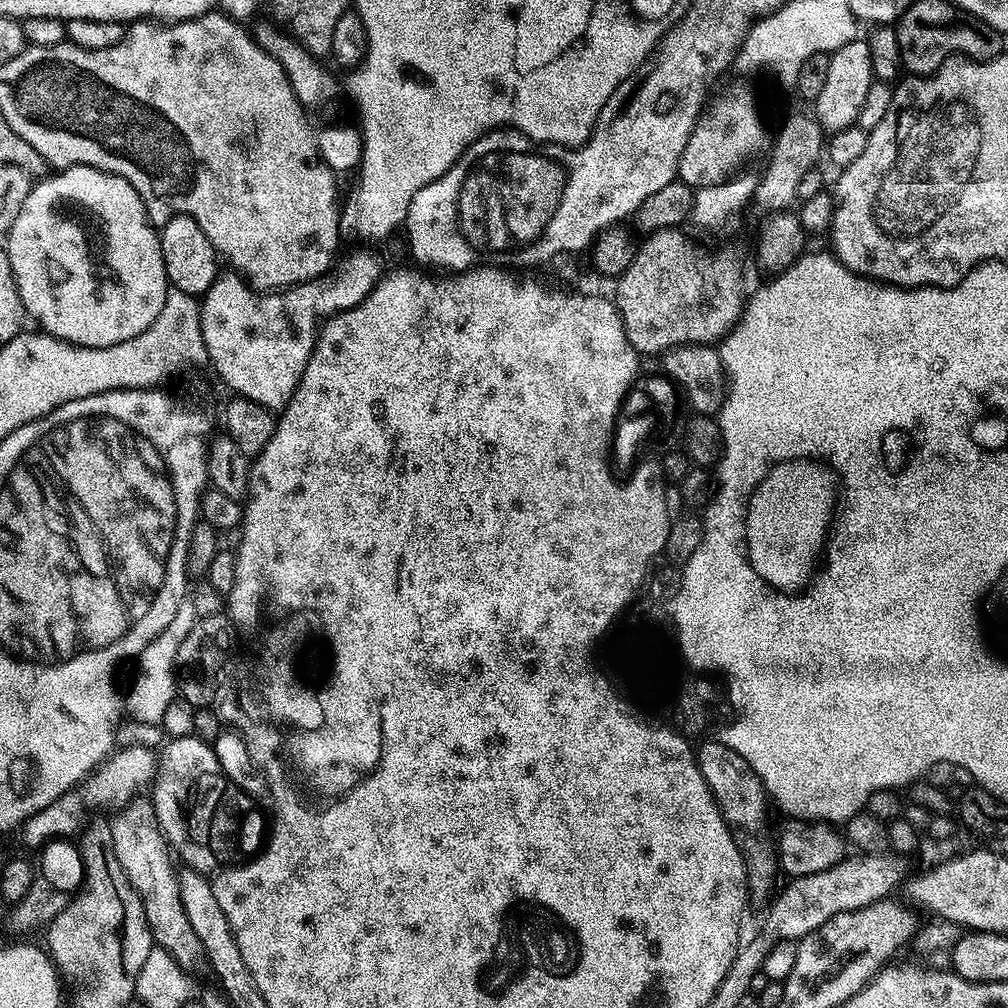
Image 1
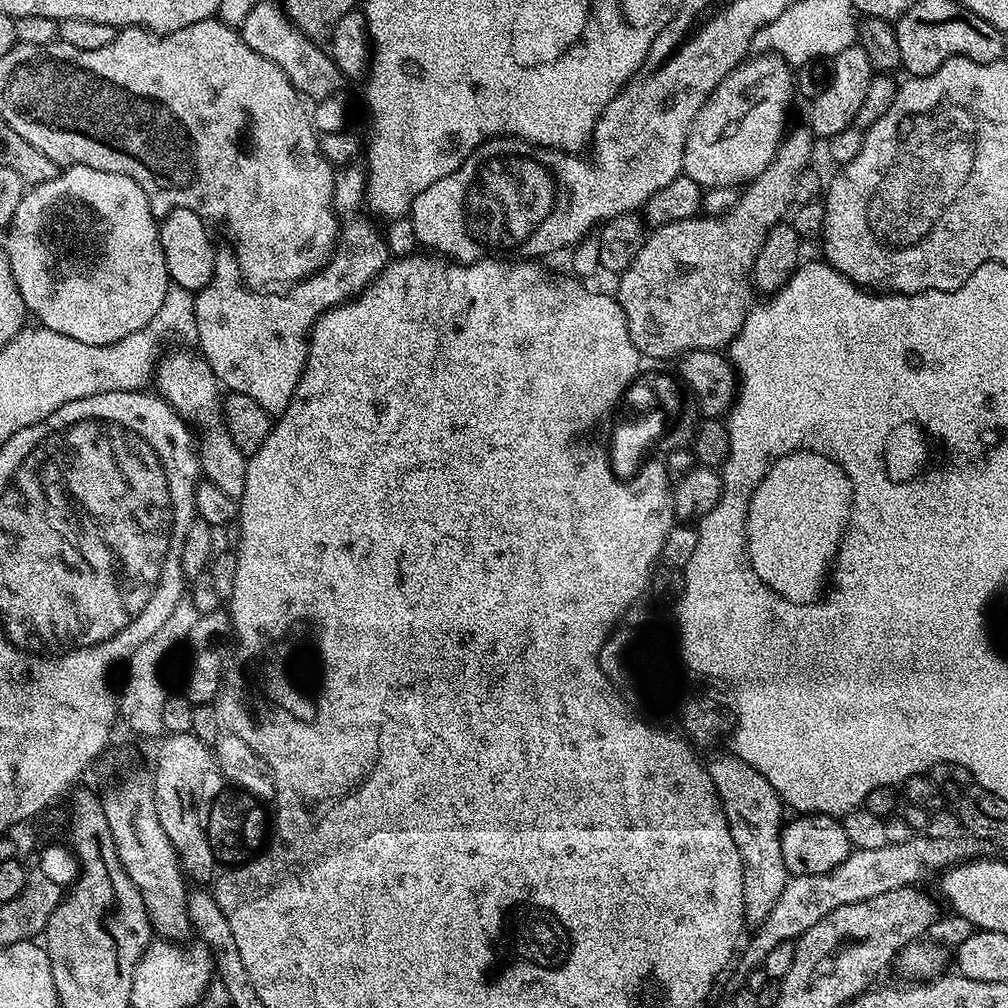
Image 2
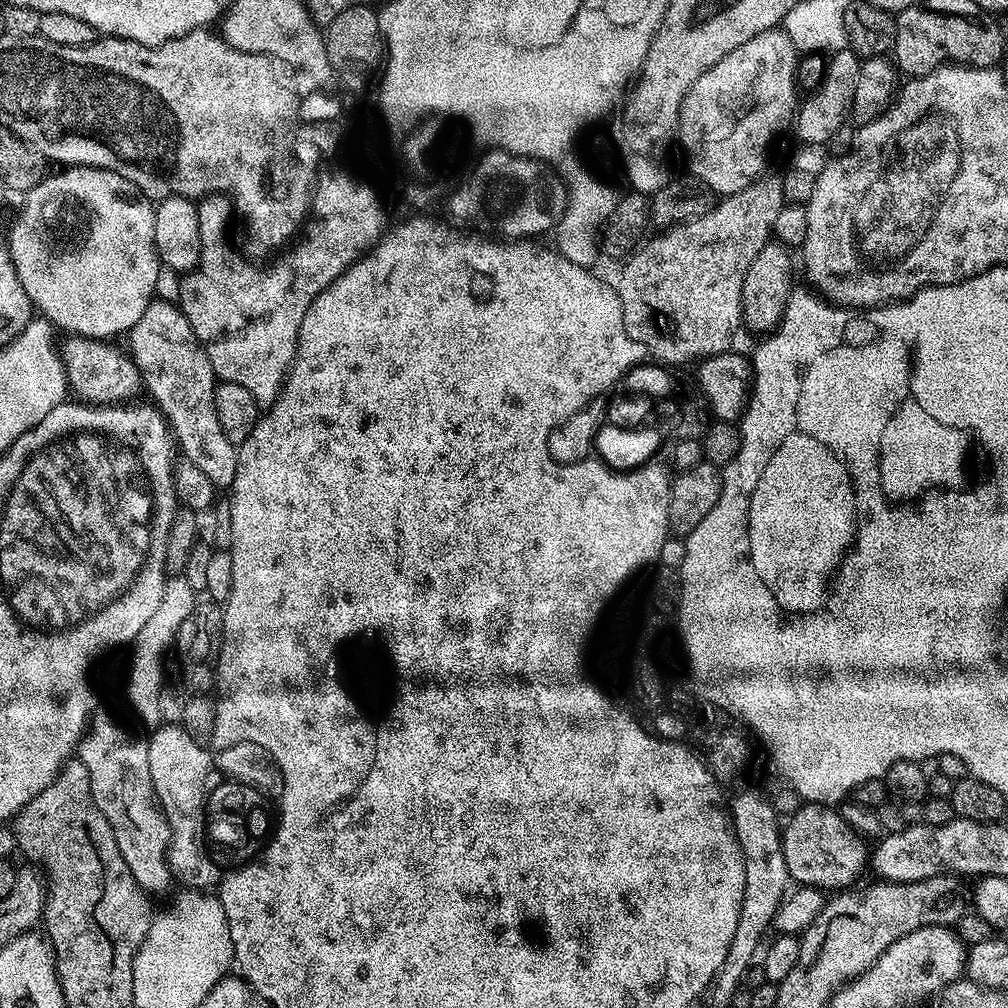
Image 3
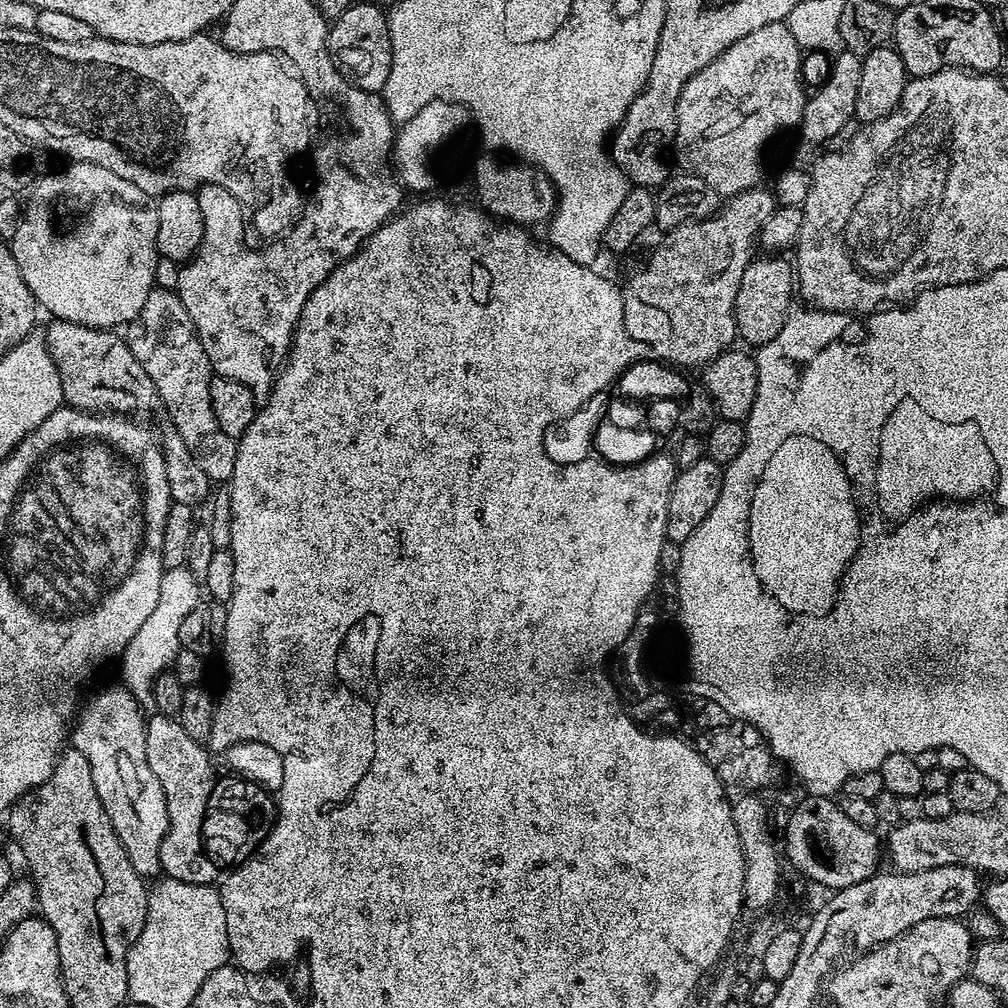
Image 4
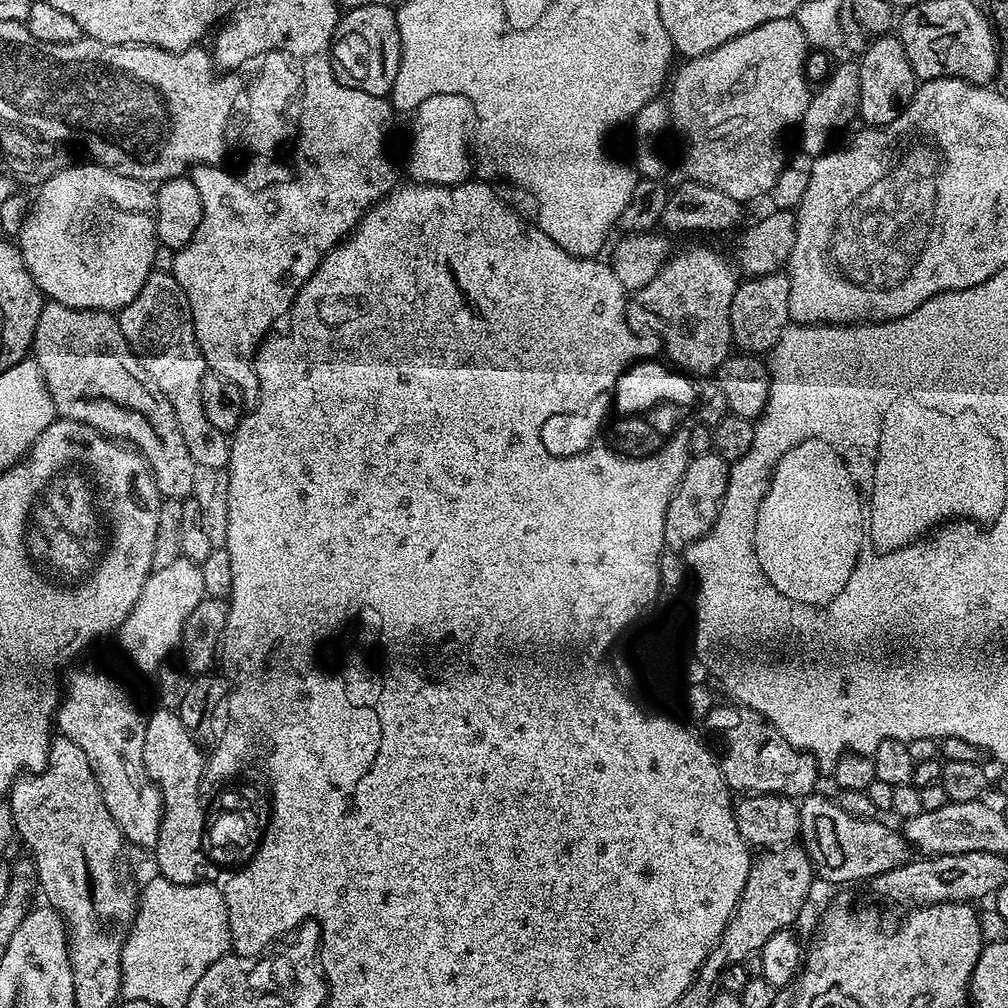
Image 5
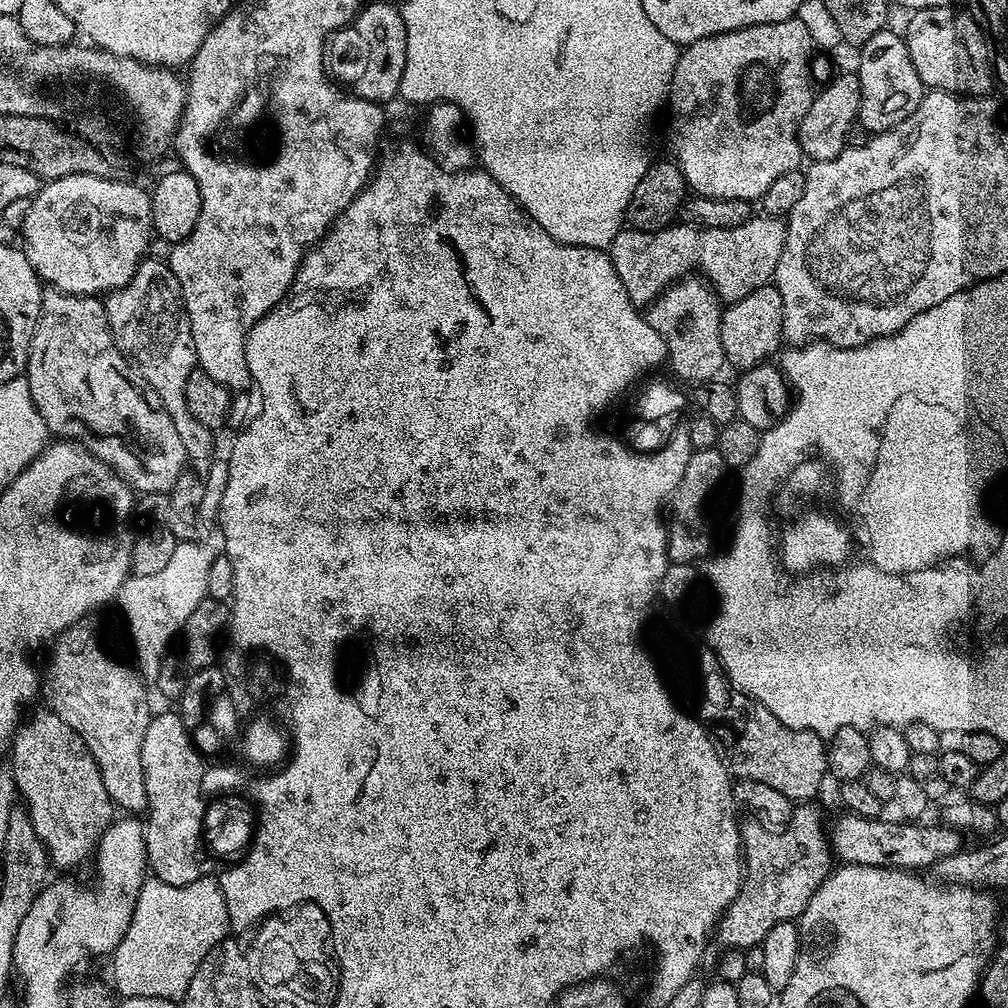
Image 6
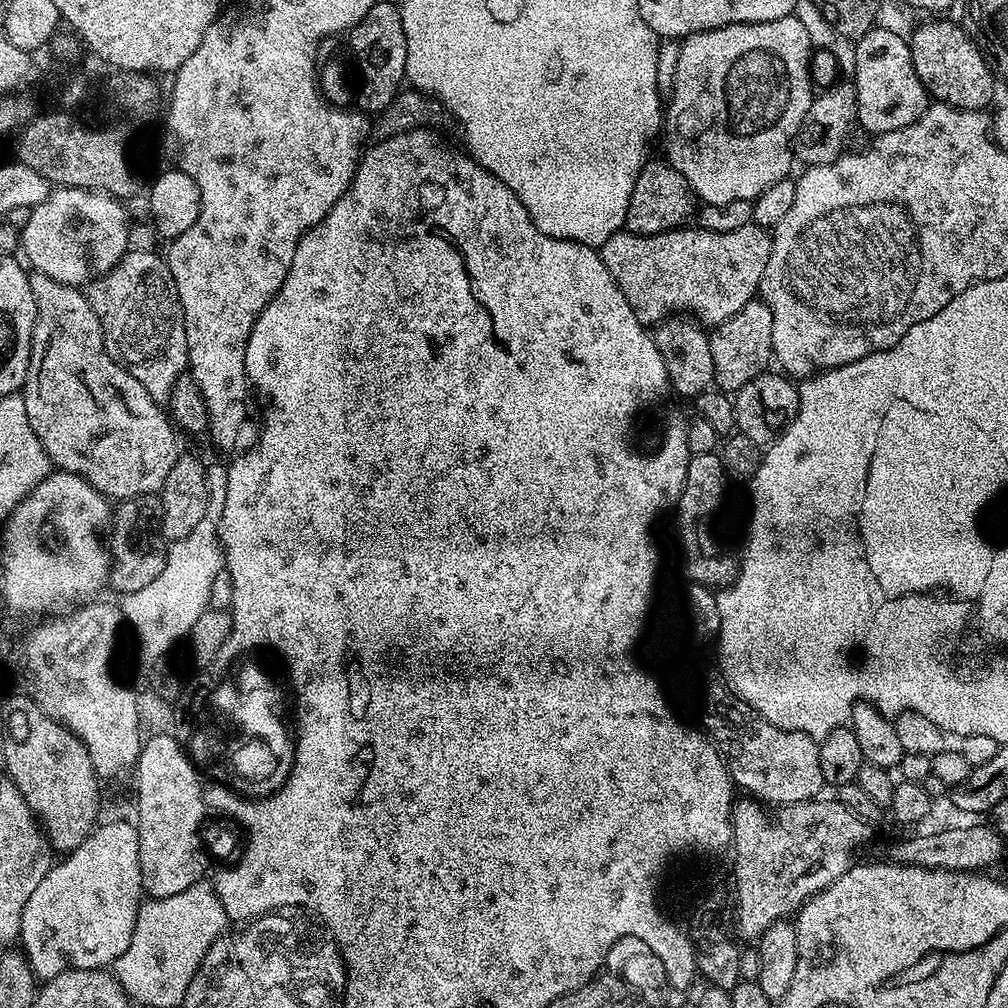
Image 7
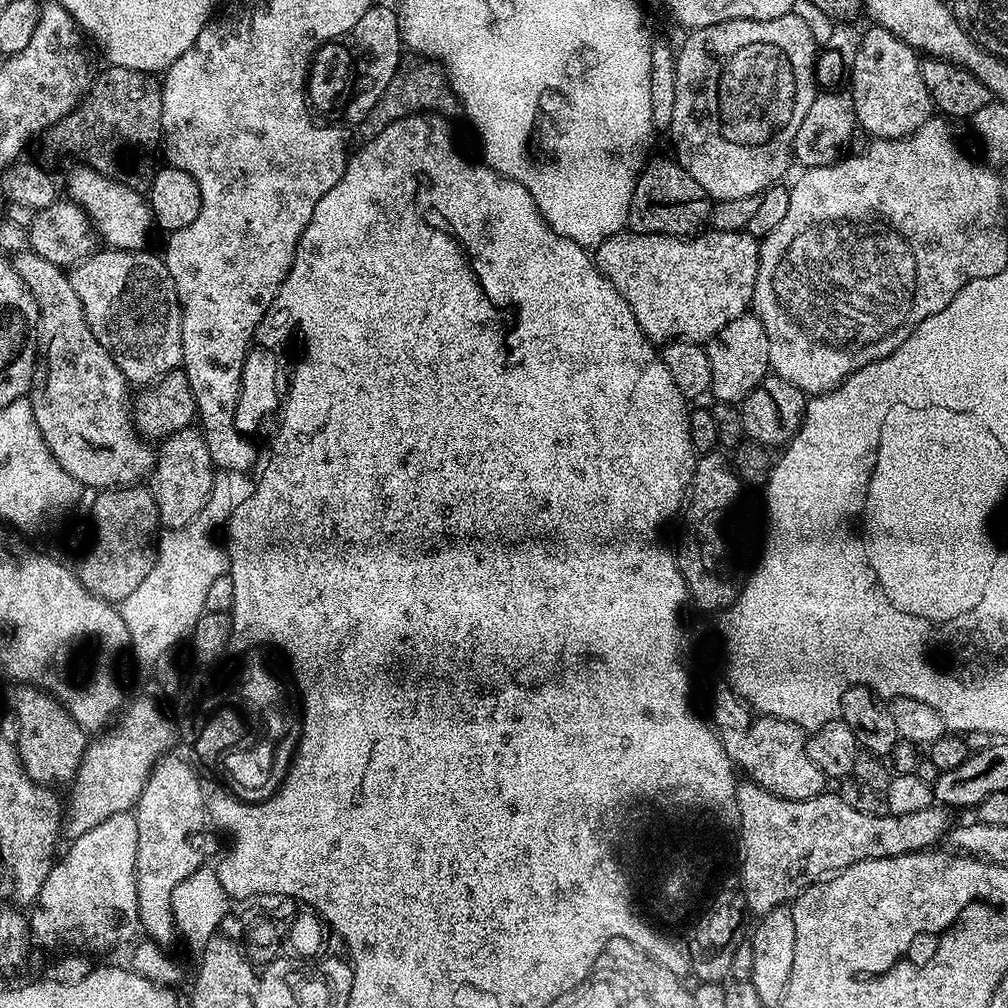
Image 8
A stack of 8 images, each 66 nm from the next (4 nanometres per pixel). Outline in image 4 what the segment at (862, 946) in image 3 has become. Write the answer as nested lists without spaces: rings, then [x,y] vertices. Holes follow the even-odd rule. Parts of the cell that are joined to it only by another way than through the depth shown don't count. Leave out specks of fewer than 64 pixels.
[[[938,866],[934,870],[922,872],[898,872],[895,870],[877,871],[876,875],[862,881],[862,892],[884,892],[884,904],[896,904],[890,908],[890,916],[898,922],[898,928],[906,932],[926,918],[964,918],[982,900],[981,873],[966,866]]]

